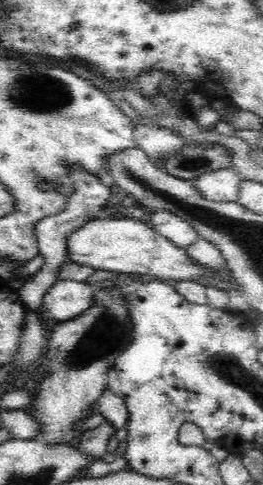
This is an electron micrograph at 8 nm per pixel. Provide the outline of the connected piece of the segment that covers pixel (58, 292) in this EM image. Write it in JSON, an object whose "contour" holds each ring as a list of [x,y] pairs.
{"contour":[[[59,279],[43,297],[43,306],[58,322],[71,321],[93,307],[95,295],[89,283]]]}

